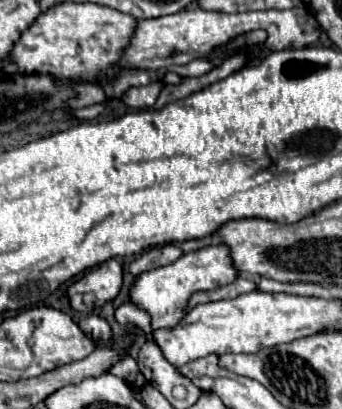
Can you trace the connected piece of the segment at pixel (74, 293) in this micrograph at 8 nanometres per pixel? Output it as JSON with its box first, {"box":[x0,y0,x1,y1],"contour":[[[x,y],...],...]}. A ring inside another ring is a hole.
{"box":[67,259,123,313],"contour":[[[109,259],[103,265],[85,273],[73,285],[69,285],[67,287],[67,301],[71,303],[71,307],[75,311],[91,313],[91,309],[85,307],[85,303],[83,303],[83,295],[93,293],[95,295],[93,309],[97,309],[97,307],[101,307],[107,301],[117,297],[117,293],[121,289],[121,283],[123,283],[123,267],[121,267],[119,261]]]}

